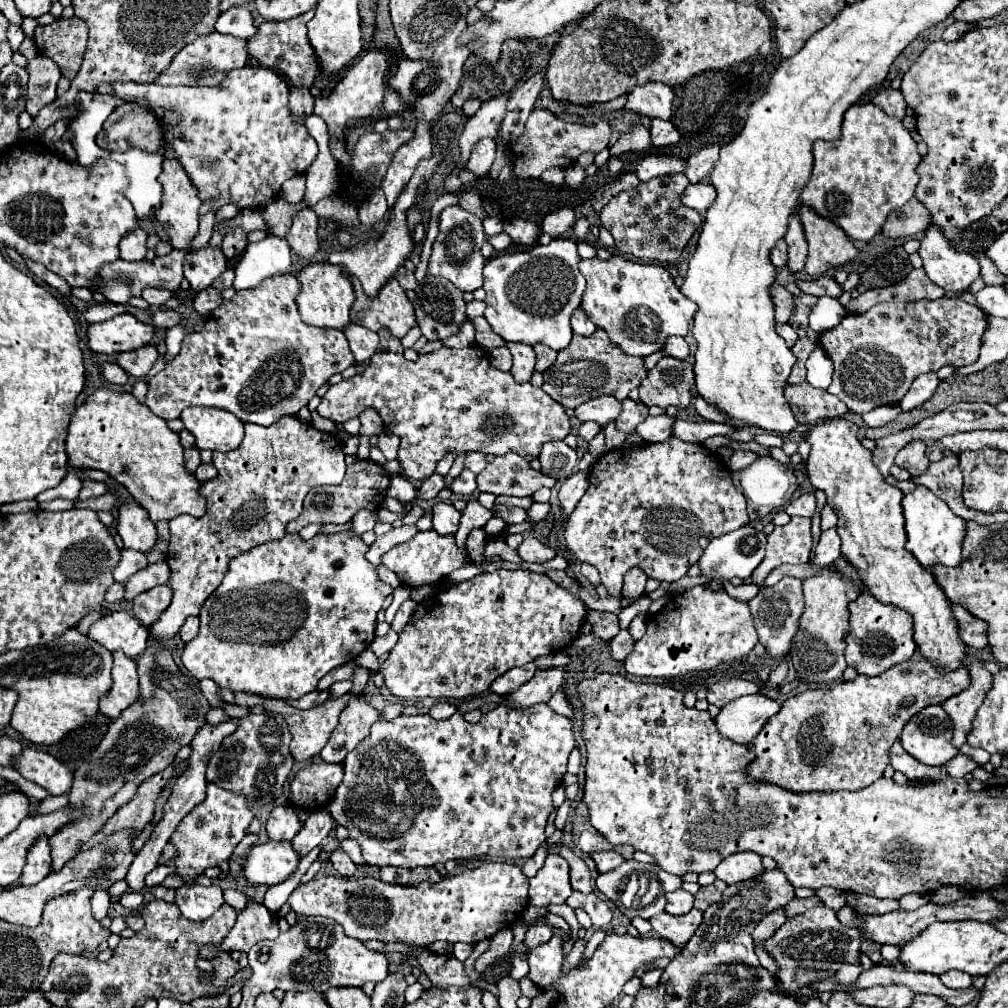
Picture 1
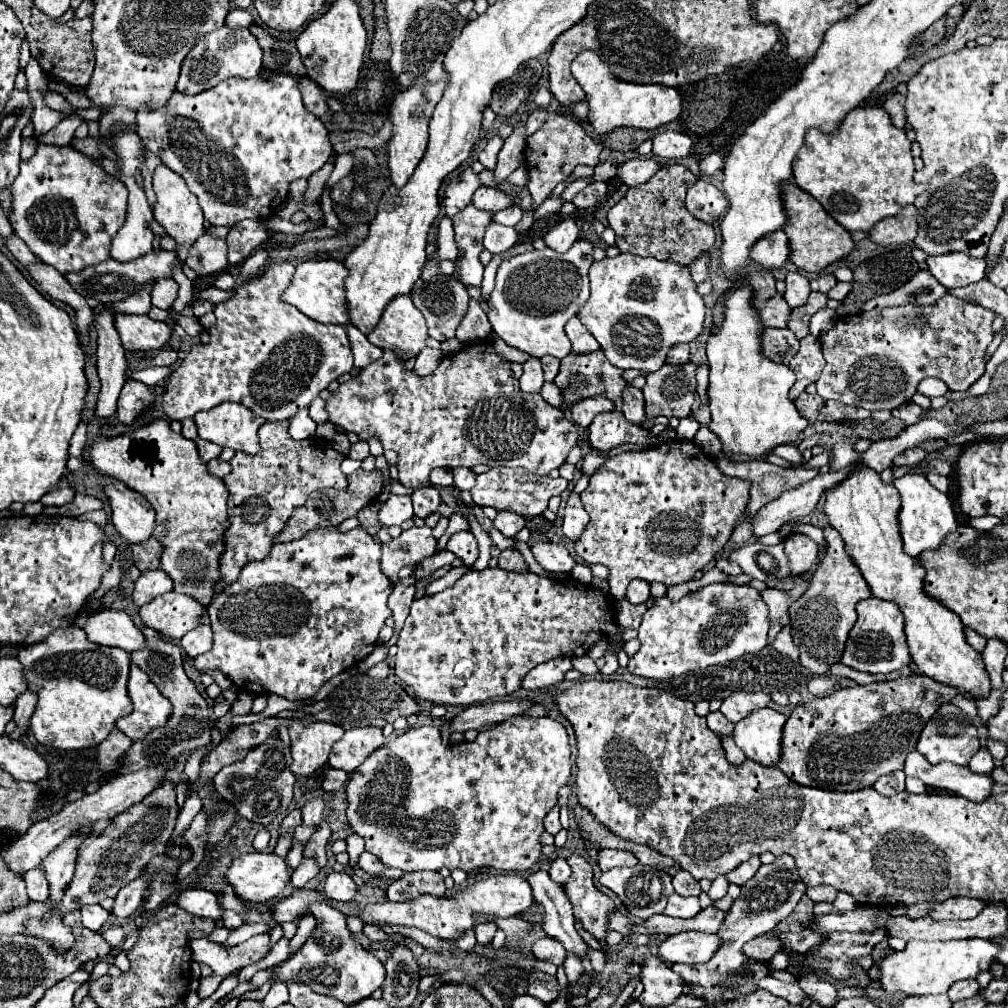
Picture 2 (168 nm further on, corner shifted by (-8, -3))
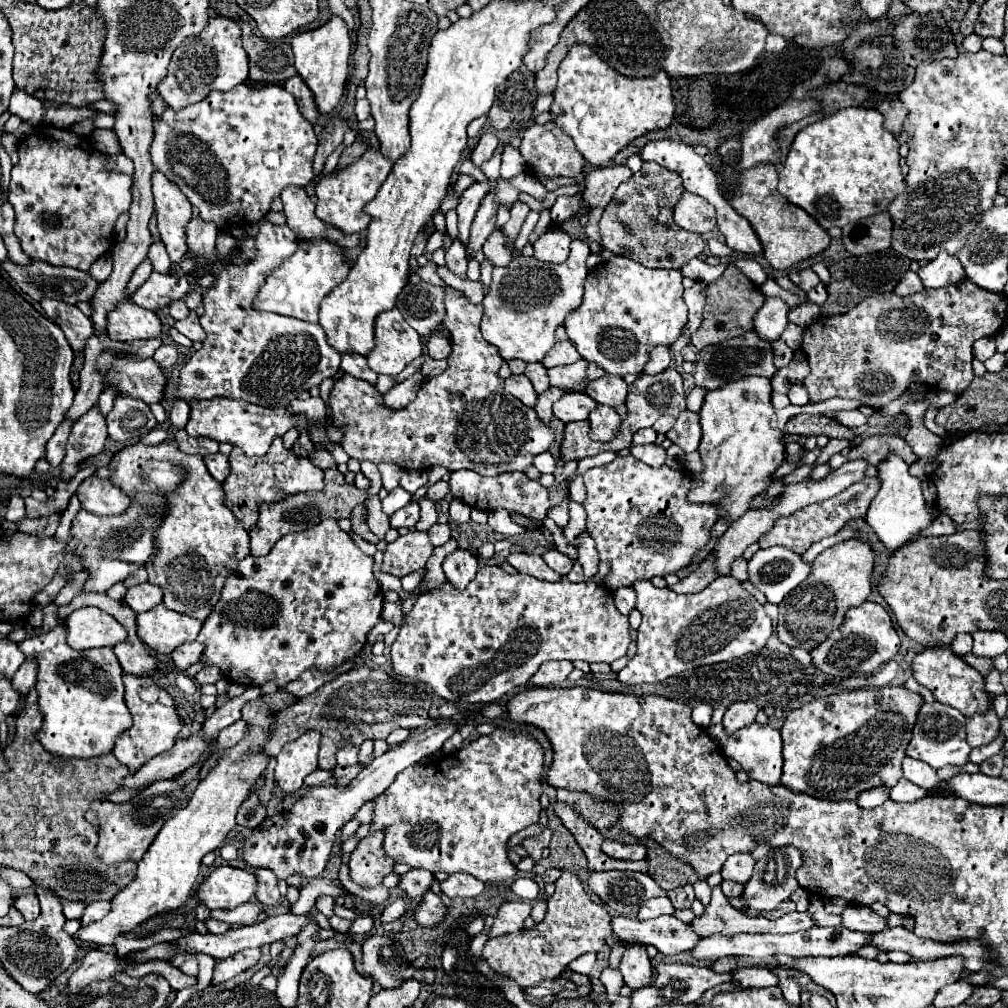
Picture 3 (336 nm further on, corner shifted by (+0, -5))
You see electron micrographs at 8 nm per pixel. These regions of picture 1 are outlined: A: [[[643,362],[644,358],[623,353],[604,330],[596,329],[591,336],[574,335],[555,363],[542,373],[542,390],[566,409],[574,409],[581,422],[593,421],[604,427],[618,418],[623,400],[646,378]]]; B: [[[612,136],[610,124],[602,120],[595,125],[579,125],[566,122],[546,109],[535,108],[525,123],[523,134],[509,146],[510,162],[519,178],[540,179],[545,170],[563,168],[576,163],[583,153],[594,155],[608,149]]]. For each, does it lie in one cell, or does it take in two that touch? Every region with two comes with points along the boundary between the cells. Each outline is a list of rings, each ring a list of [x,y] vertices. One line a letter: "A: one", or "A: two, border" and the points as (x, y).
A: two, border (621, 403), (613, 396), (604, 394), (587, 399), (573, 408)
B: one

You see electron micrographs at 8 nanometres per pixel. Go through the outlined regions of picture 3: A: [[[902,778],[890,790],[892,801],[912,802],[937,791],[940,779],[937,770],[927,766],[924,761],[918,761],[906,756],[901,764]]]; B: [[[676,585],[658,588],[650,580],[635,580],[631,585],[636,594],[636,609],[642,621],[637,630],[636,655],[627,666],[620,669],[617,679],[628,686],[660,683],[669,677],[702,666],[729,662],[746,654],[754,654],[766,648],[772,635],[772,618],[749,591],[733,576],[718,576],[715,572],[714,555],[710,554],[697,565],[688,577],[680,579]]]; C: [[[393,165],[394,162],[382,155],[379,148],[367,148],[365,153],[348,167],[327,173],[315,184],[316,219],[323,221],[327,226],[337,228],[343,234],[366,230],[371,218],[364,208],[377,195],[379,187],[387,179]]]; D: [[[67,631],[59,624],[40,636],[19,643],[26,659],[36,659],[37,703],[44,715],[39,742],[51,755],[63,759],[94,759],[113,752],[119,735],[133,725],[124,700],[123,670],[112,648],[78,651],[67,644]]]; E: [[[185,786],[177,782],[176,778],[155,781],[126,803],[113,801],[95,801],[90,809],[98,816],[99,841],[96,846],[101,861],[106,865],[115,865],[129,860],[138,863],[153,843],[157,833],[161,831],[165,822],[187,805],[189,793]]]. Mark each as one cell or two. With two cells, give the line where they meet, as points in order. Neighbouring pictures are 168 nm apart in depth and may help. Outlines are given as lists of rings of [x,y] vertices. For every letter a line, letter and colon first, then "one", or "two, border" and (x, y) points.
A: two, border (901, 778), (917, 785), (932, 791)
B: two, border (717, 575), (698, 592), (680, 593), (667, 587)
C: one
D: one
E: one

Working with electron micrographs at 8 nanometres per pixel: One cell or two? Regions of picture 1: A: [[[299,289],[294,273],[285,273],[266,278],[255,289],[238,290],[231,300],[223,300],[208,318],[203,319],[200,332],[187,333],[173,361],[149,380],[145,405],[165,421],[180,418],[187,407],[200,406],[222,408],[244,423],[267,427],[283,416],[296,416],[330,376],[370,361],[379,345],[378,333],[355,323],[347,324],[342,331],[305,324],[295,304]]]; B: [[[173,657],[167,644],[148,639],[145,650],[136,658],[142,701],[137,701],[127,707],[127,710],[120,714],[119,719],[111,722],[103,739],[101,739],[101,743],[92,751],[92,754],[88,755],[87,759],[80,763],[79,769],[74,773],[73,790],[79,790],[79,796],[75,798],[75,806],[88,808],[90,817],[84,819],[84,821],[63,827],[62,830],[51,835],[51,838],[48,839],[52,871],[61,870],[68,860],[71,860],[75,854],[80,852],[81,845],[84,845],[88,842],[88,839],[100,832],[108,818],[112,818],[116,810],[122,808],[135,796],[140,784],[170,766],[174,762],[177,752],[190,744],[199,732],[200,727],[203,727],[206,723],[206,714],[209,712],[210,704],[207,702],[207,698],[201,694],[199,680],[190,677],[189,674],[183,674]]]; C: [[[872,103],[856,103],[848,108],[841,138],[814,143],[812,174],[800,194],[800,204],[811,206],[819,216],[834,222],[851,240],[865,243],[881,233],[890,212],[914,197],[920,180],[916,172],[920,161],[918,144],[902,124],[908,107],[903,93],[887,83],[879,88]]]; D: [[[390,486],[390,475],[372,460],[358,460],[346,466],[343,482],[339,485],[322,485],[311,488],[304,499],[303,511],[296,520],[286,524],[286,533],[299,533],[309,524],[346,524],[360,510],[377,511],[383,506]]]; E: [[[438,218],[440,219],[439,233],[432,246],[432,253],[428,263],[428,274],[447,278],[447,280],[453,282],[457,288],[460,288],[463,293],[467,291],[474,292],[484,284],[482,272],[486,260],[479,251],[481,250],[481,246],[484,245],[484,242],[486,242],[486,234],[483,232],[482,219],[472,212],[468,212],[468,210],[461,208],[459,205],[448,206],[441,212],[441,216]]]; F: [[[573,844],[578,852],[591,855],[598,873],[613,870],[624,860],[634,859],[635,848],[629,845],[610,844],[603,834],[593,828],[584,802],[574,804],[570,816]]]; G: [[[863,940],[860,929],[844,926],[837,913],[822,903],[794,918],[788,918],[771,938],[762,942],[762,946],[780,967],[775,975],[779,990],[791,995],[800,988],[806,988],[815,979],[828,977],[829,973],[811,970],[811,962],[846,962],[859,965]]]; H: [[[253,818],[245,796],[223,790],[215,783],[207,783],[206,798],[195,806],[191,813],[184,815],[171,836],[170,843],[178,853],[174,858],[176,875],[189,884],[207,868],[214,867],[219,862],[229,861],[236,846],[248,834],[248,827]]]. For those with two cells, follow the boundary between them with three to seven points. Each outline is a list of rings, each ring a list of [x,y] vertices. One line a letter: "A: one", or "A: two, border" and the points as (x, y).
A: two, border (342, 331), (350, 352), (357, 363)
B: one
C: two, border (873, 105), (877, 105), (888, 115), (901, 120)
D: one
E: one
F: two, border (591, 854), (593, 851), (615, 850), (624, 859)
G: one
H: one

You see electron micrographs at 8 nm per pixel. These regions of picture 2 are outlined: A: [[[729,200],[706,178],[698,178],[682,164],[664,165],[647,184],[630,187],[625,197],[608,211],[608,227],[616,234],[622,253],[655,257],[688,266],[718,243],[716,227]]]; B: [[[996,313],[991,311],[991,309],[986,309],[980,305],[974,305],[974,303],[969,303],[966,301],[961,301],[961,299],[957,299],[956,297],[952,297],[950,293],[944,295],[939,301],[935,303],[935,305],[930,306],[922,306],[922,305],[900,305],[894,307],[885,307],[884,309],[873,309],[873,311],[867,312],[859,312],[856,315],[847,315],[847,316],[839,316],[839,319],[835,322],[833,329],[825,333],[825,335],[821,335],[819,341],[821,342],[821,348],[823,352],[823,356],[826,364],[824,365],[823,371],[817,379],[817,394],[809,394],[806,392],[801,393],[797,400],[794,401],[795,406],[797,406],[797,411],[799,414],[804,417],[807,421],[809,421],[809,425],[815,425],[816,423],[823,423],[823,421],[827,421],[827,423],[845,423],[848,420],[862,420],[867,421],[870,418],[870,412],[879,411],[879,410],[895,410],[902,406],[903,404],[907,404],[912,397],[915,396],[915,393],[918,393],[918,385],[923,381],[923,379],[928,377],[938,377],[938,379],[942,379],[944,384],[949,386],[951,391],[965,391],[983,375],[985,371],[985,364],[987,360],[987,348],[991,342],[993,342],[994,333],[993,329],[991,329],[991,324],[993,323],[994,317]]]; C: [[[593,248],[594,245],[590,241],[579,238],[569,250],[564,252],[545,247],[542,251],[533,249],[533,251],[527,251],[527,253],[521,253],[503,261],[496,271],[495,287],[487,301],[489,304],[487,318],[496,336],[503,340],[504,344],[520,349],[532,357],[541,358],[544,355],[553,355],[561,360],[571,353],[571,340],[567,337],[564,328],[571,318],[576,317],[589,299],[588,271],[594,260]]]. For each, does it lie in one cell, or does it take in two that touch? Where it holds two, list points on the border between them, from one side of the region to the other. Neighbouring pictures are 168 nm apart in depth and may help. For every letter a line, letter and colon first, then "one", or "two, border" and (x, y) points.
A: two, border (698, 178), (686, 191), (684, 206), (697, 218), (715, 227)
B: two, border (817, 394), (827, 399), (839, 400), (844, 404), (862, 407), (869, 412)
C: one

